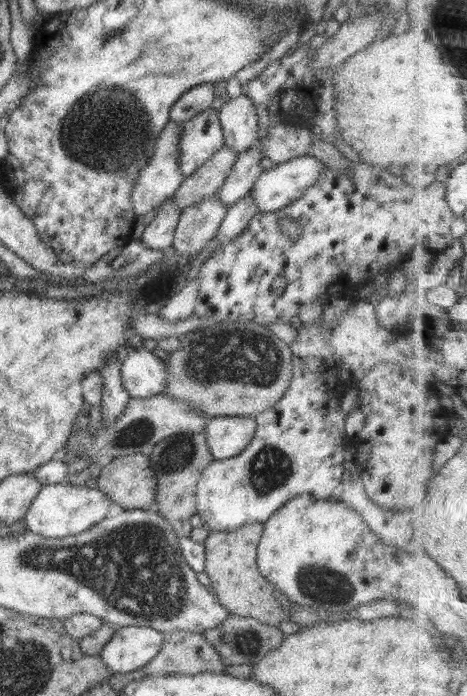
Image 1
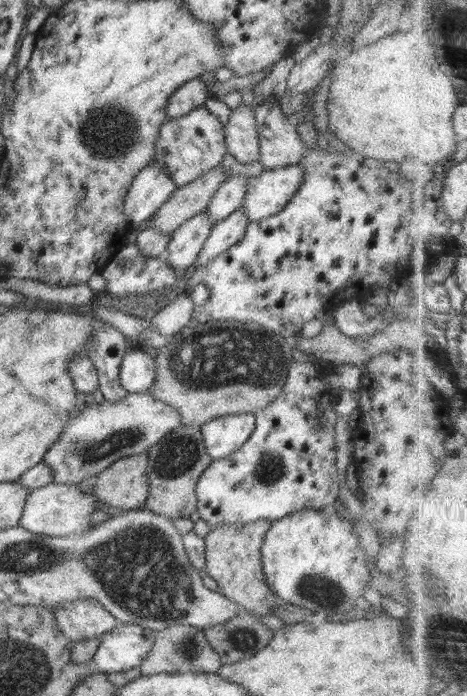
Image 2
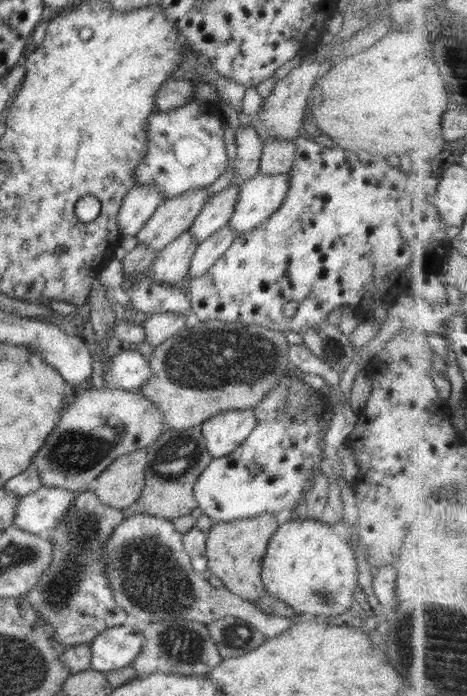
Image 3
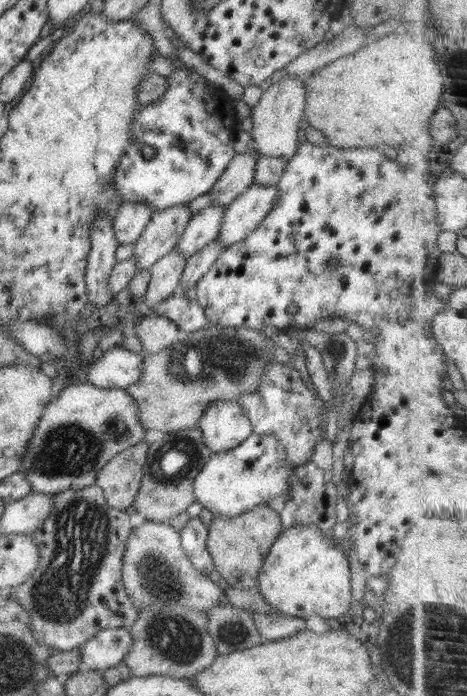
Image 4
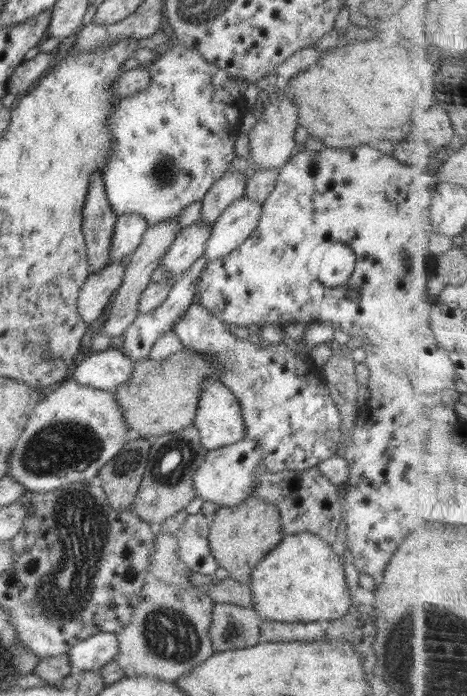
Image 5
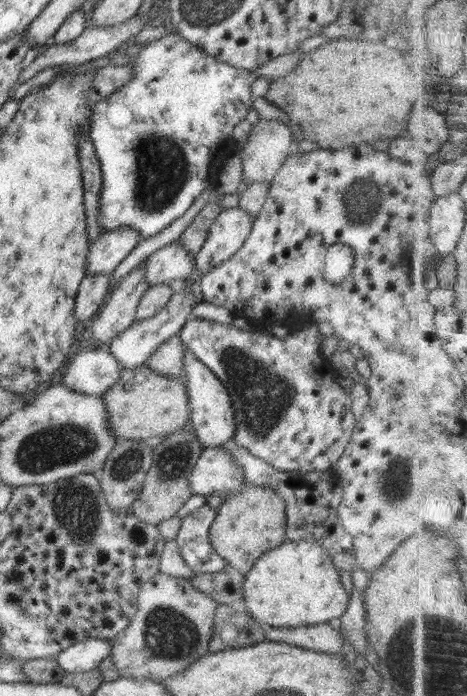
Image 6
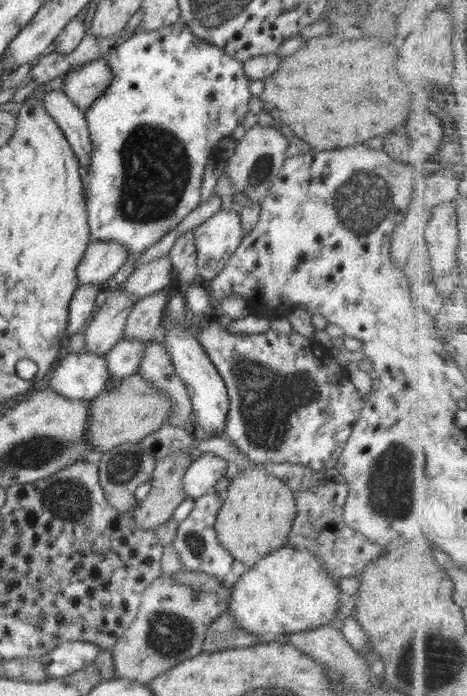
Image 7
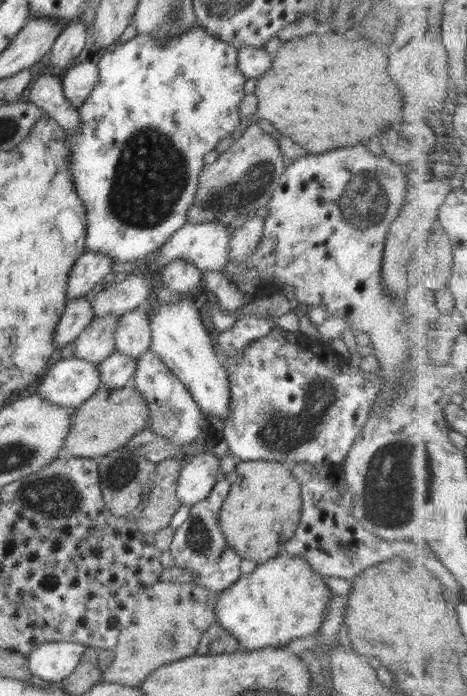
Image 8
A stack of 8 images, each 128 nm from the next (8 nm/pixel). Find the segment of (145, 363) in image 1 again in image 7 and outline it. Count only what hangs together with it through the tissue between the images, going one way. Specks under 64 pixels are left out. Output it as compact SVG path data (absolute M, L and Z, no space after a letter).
M69 352L52 372L48 388L69 400L91 402L110 381L104 356Z

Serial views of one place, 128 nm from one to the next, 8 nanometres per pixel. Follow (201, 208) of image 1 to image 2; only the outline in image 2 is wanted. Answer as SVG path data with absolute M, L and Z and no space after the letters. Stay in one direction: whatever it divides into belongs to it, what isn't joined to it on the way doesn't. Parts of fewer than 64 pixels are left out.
M204 212L192 216L174 230L171 235L165 260L176 272L190 273L197 262L198 253L212 230L212 222Z

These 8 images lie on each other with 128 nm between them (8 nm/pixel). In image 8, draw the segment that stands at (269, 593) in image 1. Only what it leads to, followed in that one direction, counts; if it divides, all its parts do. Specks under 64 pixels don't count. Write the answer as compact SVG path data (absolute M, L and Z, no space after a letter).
M269 460L238 461L230 492L219 512L220 528L227 544L243 559L262 563L278 556L300 522L302 497L290 466Z

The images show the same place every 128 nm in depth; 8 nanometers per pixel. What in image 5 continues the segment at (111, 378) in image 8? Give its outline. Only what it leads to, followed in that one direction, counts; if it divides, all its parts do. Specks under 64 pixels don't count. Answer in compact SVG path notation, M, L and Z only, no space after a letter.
M200 256L186 272L183 272L179 277L176 278L166 300L154 310L149 313L138 313L136 318L130 323L130 326L124 331L124 344L121 348L122 352L129 356L132 362L138 362L142 358L149 358L150 351L154 346L154 342L164 336L166 332L172 331L174 324L180 320L180 316L186 314L186 310L190 308L190 305L194 301L194 295L197 294L197 284L204 270L208 264L206 256Z

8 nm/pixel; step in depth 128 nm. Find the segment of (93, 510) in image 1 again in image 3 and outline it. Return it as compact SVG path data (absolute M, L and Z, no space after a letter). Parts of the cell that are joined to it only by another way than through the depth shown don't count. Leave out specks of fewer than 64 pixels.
M41 486L26 496L19 497L13 525L32 535L49 539L60 517L72 507L76 493L64 488Z

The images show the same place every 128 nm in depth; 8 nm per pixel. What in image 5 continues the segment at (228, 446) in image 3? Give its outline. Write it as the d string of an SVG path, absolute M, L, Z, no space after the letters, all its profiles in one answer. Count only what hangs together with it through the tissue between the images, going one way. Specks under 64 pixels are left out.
M205 377L201 386L195 420L192 424L199 432L201 446L211 451L243 440L244 423L241 409L232 391L215 377Z

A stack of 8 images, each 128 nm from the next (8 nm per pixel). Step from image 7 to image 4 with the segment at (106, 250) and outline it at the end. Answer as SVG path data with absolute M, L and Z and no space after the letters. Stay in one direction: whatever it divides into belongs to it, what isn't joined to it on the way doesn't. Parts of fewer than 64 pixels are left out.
M143 203L121 204L114 212L113 223L116 240L122 246L135 244L150 222L152 208Z

